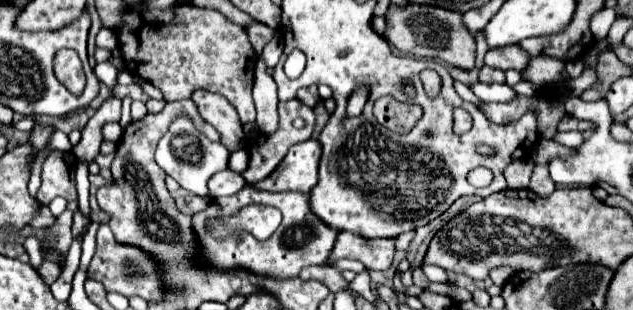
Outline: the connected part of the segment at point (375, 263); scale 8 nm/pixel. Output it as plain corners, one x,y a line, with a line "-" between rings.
341,232
329,260
351,258
365,264
369,270
387,270
393,262
395,242
393,238
363,238
353,232

